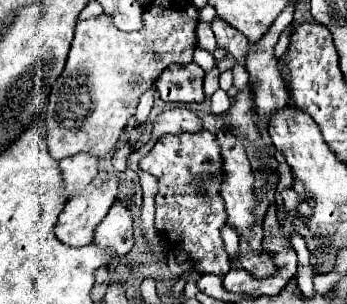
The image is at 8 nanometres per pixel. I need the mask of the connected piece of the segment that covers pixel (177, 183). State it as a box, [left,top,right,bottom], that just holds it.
[138,130,230,276]

